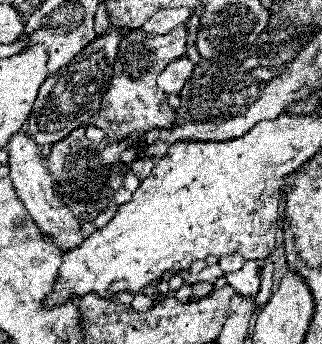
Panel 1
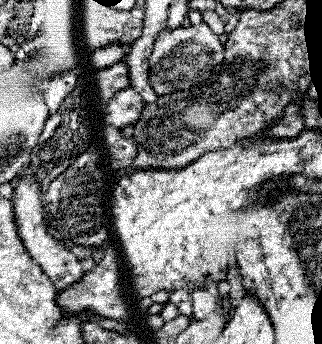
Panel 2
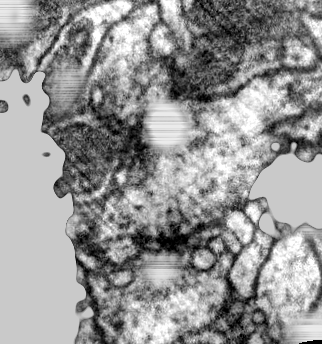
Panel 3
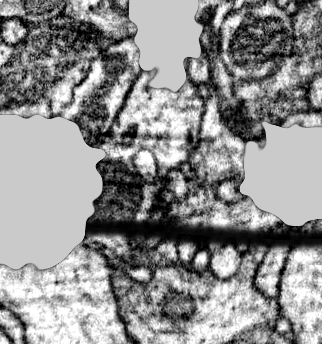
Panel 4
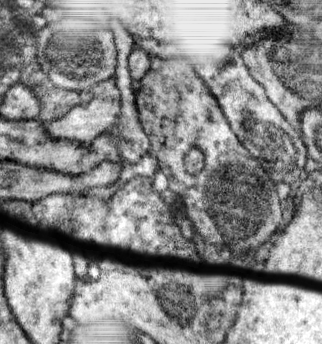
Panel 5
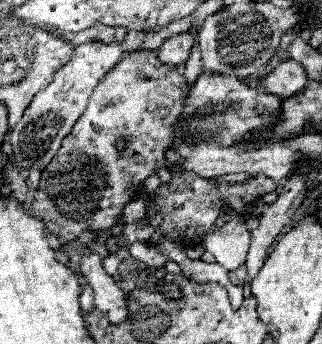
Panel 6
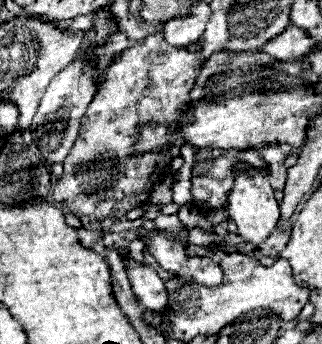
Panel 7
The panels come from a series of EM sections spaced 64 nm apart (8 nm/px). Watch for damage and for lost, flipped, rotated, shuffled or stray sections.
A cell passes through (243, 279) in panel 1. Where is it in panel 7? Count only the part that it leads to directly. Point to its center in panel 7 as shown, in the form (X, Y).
(252, 205)

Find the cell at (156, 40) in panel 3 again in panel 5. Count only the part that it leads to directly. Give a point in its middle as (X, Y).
(139, 62)

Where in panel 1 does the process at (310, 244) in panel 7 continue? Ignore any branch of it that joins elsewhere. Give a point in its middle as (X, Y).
(281, 326)

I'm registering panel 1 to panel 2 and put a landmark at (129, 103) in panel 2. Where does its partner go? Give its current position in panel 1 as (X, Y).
(180, 67)

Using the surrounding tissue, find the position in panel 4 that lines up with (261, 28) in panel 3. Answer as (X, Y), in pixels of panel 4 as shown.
(296, 69)

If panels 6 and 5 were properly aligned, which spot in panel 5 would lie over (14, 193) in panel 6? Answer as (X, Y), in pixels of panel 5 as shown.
(303, 210)

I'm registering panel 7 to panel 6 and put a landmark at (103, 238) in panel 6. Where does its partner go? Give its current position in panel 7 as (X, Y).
(131, 220)

